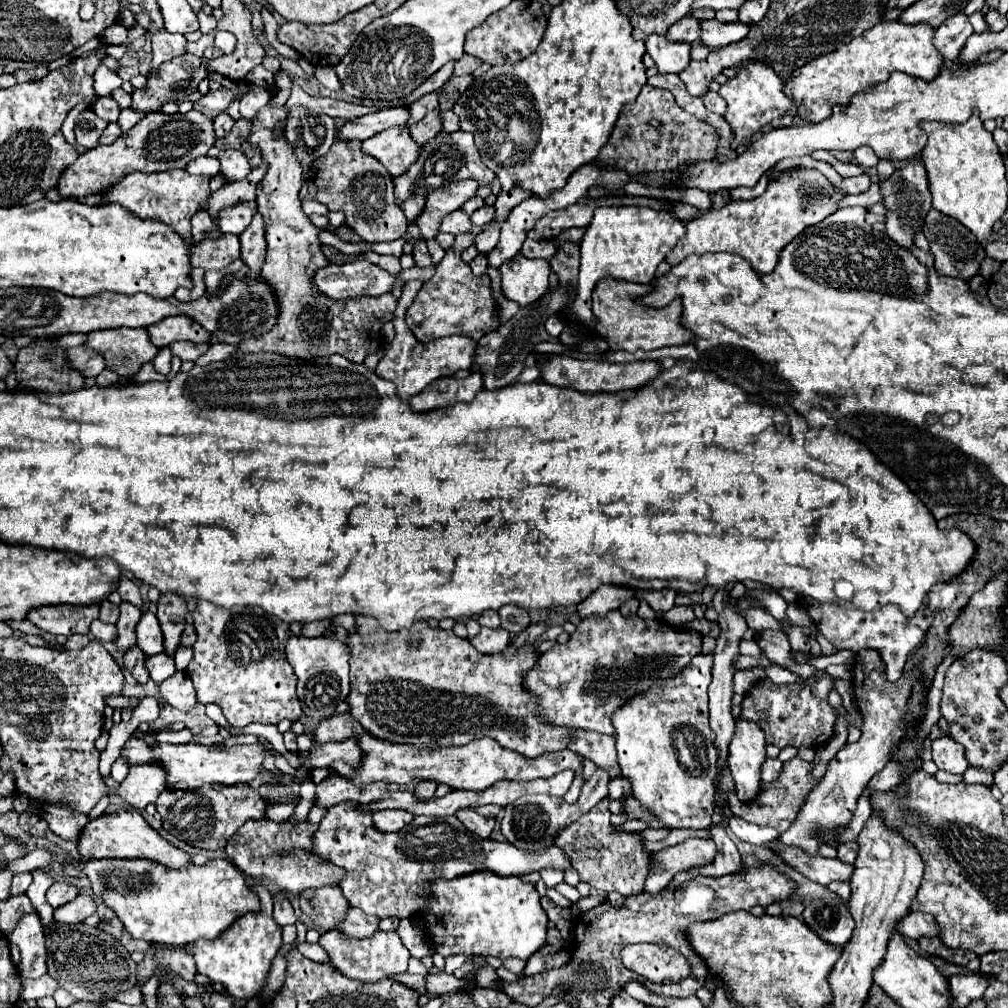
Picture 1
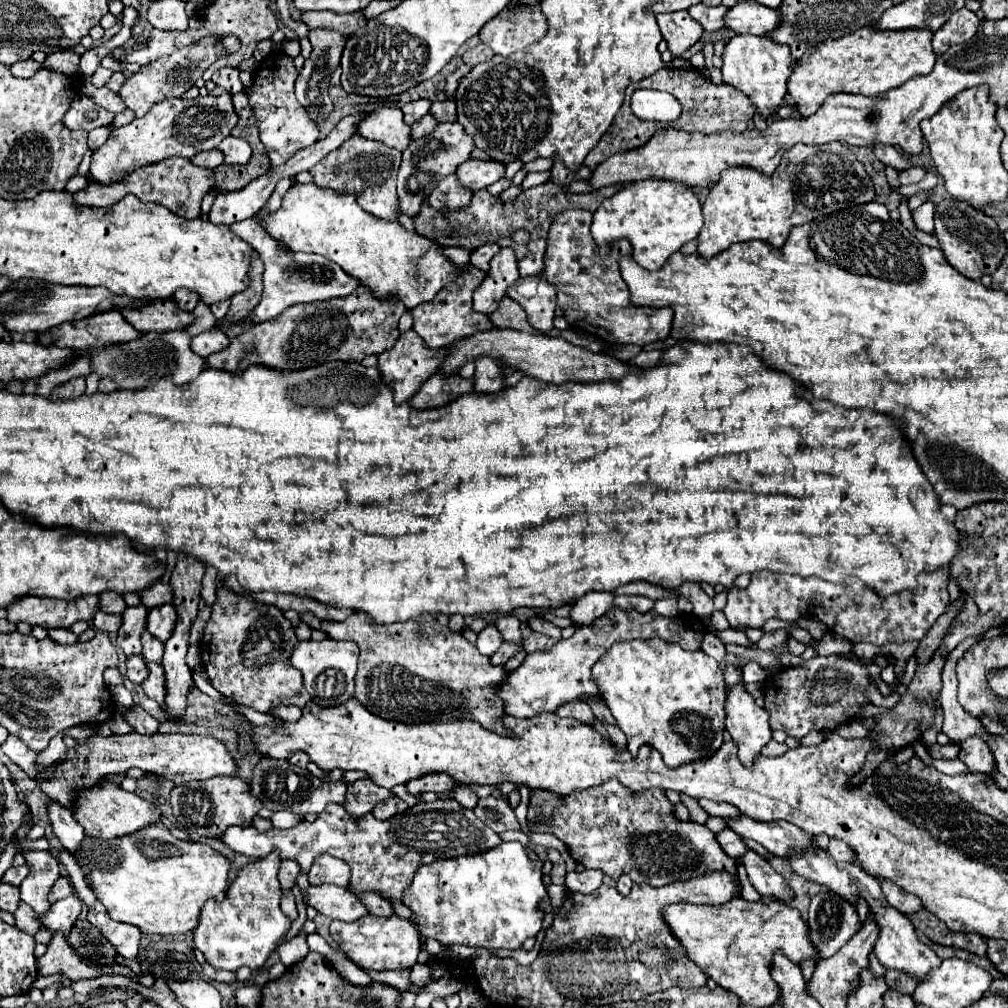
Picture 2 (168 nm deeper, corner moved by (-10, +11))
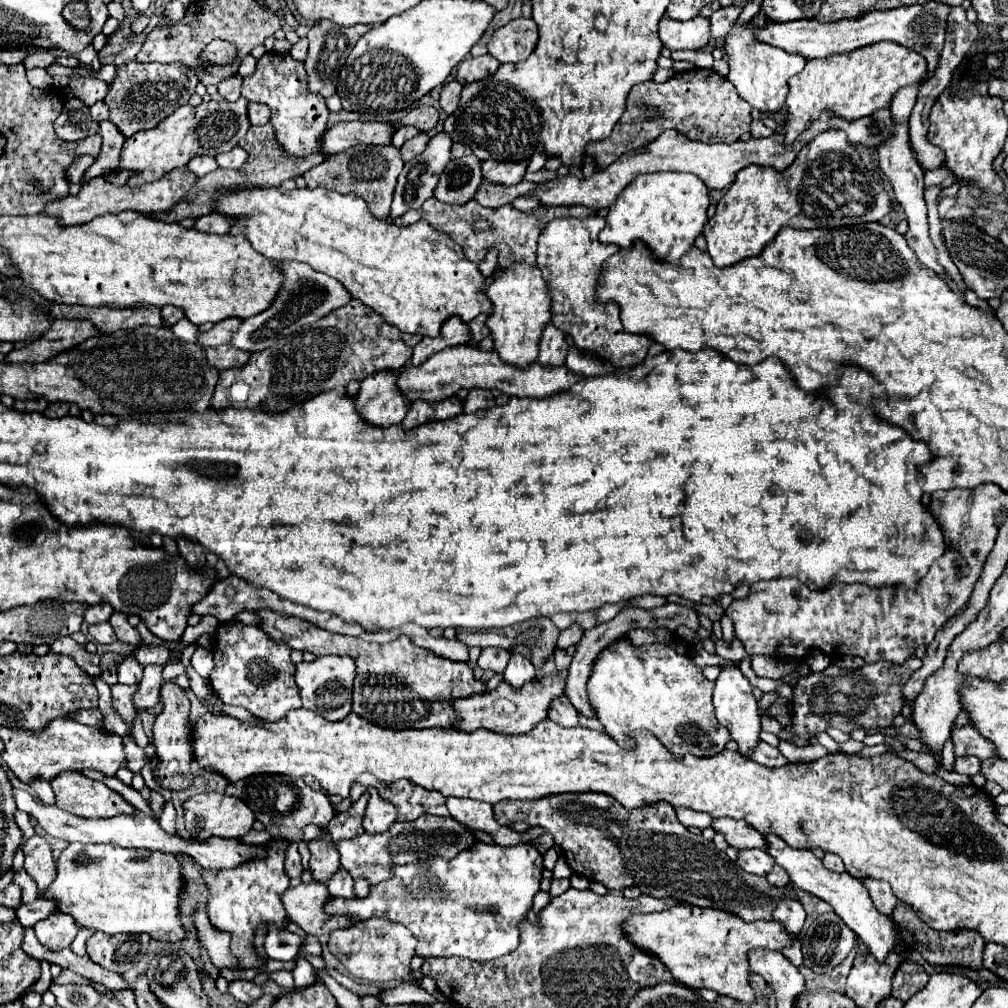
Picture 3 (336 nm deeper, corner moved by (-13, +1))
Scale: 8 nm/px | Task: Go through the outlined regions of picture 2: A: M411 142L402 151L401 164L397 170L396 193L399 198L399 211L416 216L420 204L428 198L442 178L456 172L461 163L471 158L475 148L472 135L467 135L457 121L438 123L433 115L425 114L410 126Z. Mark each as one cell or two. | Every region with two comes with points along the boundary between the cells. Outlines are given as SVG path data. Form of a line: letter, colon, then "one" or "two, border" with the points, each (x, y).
A: two, border (438, 123), (423, 137), (412, 140)

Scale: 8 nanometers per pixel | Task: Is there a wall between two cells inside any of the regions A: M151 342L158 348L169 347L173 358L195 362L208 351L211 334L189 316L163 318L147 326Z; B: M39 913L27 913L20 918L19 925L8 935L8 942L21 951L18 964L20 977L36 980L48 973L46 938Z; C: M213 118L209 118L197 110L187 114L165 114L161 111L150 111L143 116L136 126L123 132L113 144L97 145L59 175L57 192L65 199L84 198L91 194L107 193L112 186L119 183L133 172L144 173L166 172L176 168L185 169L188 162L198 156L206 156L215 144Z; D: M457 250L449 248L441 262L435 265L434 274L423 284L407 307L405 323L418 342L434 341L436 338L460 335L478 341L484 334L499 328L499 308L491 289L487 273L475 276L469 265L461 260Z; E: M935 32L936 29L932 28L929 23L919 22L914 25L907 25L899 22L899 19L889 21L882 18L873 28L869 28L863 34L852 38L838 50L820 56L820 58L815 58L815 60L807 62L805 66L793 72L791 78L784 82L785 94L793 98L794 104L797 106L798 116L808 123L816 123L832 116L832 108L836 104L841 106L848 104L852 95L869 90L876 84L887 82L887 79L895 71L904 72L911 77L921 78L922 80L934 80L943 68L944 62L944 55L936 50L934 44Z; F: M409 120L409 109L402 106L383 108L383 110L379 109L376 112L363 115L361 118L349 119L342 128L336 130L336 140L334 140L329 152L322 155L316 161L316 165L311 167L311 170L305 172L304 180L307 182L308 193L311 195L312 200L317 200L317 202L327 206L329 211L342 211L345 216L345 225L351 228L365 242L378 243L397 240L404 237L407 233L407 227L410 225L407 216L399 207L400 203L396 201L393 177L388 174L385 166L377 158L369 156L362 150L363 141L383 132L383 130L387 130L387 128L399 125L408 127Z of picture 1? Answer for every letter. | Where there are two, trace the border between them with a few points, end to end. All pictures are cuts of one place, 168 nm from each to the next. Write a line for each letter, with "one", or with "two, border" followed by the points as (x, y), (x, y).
A: two, border (208, 343), (181, 339), (173, 341), (169, 346)
B: one
C: one
D: one
E: one
F: two, border (336, 137), (338, 136), (344, 140), (362, 141)

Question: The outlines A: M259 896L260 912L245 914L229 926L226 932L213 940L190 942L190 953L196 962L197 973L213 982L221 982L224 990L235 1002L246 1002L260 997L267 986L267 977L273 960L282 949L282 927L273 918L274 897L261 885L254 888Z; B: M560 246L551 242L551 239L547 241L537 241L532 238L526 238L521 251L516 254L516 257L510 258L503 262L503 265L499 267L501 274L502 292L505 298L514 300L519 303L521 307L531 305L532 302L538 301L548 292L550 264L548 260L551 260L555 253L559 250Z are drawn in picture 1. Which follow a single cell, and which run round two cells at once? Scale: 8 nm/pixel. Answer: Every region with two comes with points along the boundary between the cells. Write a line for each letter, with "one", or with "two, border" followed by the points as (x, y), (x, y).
A: one
B: two, border (519, 251), (527, 257), (543, 257), (547, 260)

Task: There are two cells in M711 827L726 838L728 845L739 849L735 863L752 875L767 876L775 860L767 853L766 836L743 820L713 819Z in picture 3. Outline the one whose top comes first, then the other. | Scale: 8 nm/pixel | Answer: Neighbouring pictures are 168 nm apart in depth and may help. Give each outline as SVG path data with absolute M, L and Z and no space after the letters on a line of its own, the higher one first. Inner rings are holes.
M729 818L713 819L711 827L726 838L728 845L736 849L762 849L767 852L766 836L756 831L752 825L743 820Z
M741 849L738 851L738 860L735 863L752 875L767 876L771 872L775 860L762 849Z

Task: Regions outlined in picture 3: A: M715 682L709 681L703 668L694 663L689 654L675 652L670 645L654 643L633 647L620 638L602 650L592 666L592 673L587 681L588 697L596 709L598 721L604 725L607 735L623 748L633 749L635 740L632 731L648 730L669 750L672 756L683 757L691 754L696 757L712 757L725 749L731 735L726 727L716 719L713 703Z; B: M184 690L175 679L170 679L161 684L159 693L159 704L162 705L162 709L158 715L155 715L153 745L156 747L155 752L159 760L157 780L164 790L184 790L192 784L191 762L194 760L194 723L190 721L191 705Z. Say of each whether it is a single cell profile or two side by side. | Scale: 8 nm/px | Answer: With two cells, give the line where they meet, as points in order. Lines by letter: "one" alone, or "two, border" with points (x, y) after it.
A: one
B: one

